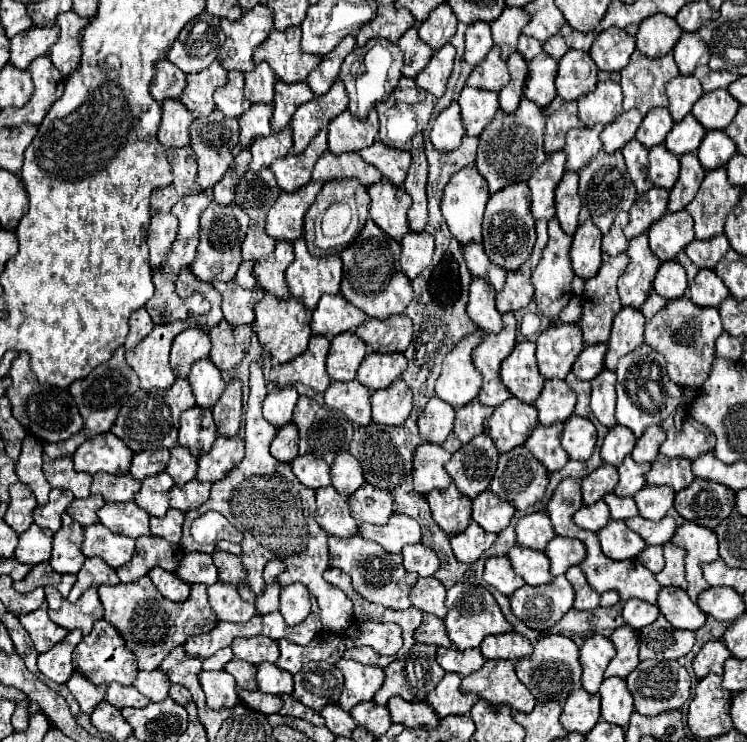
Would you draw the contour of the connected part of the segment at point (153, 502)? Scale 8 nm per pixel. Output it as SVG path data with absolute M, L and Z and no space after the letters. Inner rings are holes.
M166 471L152 475L152 477L146 477L142 481L142 489L134 497L136 505L154 517L166 515L166 511L170 507L168 505L168 493L170 493L172 485L174 485L174 481Z

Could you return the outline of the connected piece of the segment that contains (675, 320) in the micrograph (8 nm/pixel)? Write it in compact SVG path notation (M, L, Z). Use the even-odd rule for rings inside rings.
M688 297L668 301L652 319L646 321L644 341L666 359L666 369L670 379L676 385L684 387L702 387L708 379L712 361L714 361L714 341L722 335L722 323L718 309L698 307Z

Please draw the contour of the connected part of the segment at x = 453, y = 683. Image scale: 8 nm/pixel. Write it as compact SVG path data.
M446 673L426 701L436 709L436 715L444 719L448 715L466 715L472 709L472 705L478 701L478 695L462 693L460 675Z

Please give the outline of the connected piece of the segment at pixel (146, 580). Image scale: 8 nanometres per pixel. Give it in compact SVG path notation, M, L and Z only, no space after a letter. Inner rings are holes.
M148 575L132 583L102 585L98 587L98 595L106 611L104 619L110 621L122 633L126 645L138 659L138 669L144 669L144 671L158 669L160 663L166 659L166 655L174 647L184 645L188 637L212 631L214 625L218 623L206 597L206 585L192 585L192 593L184 603L168 601L154 587Z

